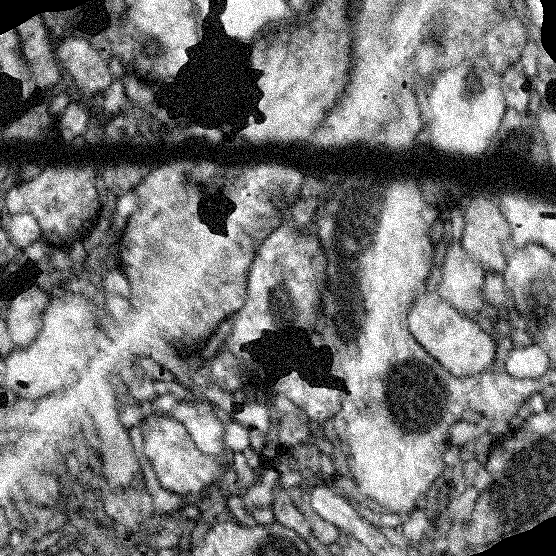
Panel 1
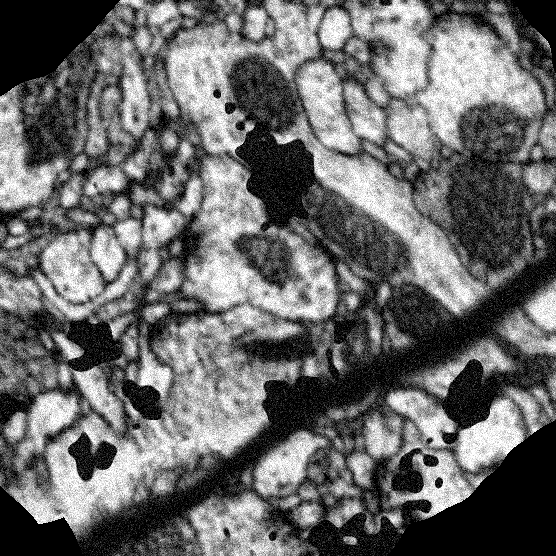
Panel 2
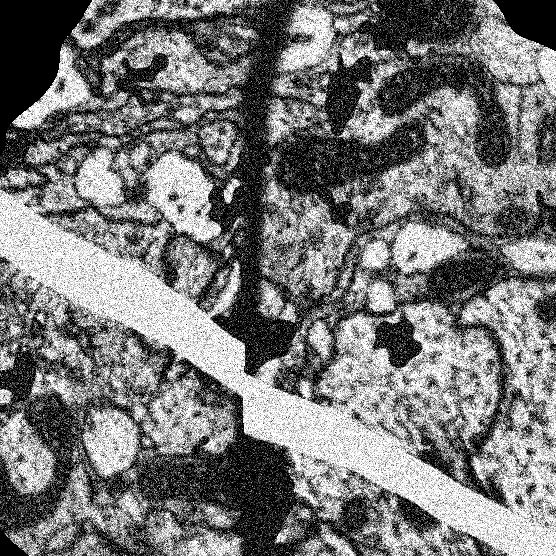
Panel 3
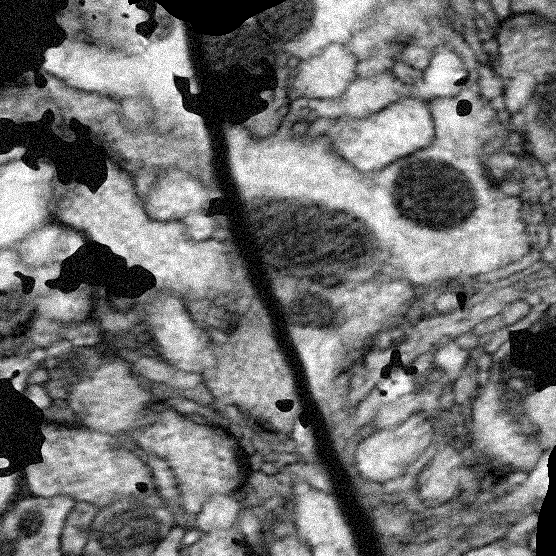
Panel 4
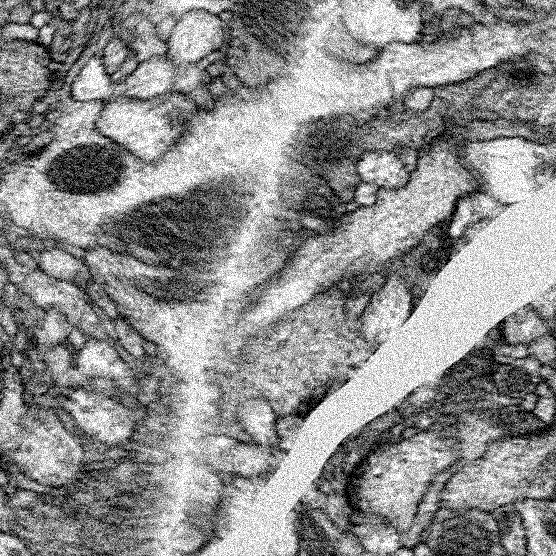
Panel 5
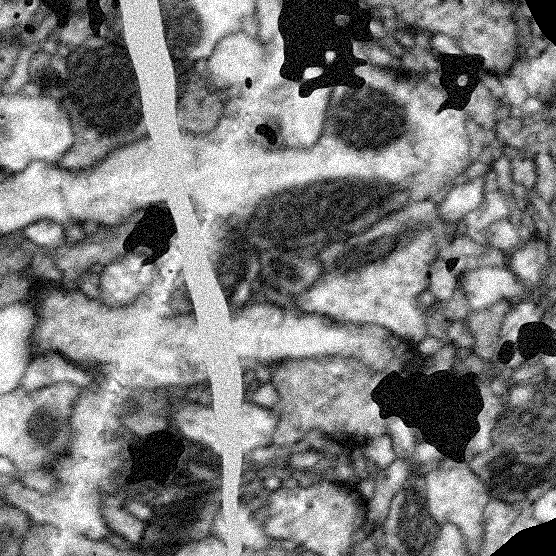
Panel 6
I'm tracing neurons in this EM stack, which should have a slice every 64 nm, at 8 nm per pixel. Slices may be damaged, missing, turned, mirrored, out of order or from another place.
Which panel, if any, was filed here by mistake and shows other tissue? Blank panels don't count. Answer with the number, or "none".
3

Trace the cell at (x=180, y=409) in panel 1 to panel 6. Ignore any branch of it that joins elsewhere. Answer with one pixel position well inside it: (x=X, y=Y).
(x=527, y=265)

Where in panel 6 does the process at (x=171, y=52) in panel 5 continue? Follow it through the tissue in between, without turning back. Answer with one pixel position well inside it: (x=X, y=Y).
(x=234, y=61)

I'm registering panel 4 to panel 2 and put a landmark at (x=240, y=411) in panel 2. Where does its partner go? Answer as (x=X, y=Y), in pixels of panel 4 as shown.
(x=249, y=369)

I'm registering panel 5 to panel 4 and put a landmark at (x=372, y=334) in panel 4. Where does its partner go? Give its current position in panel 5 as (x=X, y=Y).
(x=123, y=304)

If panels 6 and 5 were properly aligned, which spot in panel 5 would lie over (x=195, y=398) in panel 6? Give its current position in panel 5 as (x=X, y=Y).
(x=380, y=283)

